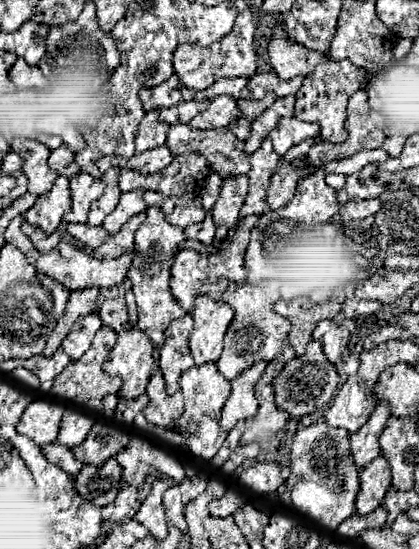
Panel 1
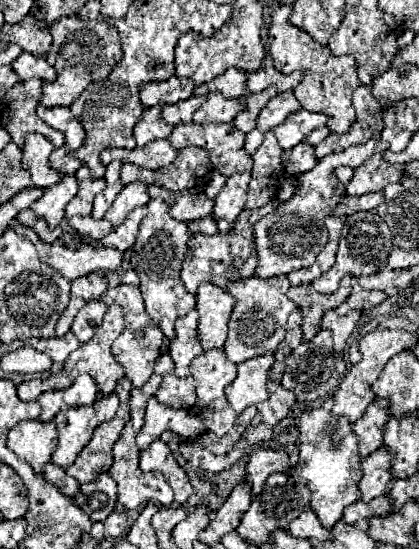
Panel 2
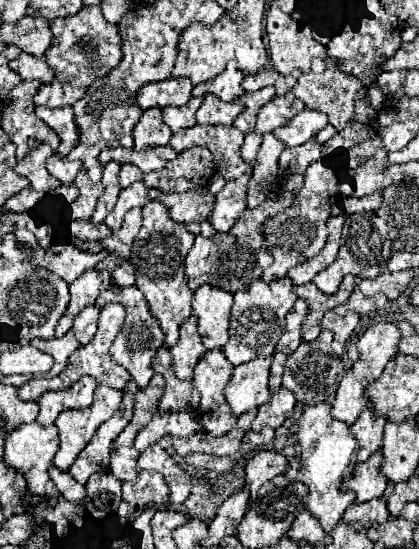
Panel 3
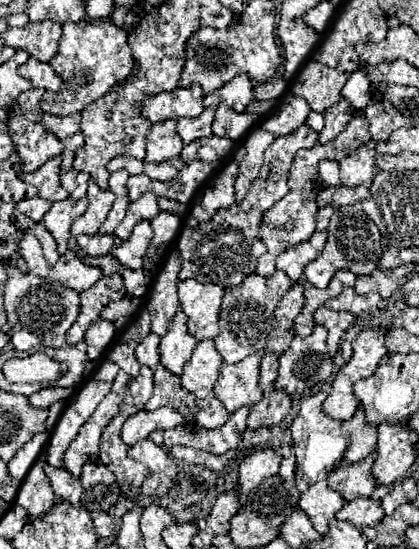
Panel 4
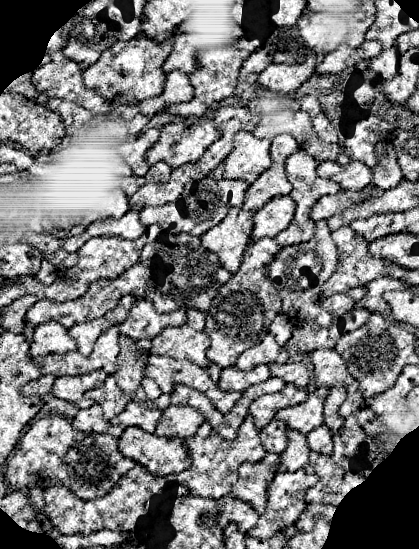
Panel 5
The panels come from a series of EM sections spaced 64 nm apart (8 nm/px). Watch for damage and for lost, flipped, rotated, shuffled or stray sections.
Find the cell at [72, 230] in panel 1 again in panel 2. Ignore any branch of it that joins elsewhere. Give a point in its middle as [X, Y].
[98, 229]

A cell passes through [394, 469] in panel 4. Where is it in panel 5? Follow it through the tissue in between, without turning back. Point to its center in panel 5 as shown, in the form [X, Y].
[161, 12]

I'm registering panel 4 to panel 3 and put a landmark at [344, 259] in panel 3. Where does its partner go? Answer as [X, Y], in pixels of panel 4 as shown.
[334, 252]

